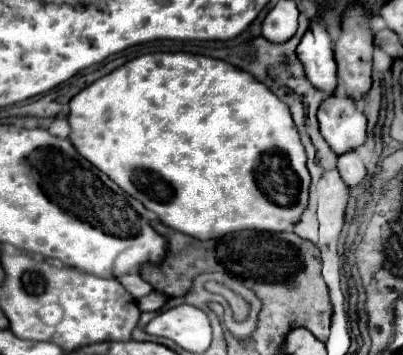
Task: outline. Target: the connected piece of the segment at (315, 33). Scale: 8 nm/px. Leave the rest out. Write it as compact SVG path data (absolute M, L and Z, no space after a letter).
M311 22L301 44L297 46L297 58L305 68L307 80L325 96L337 94L335 60L331 50L331 38L323 26Z

